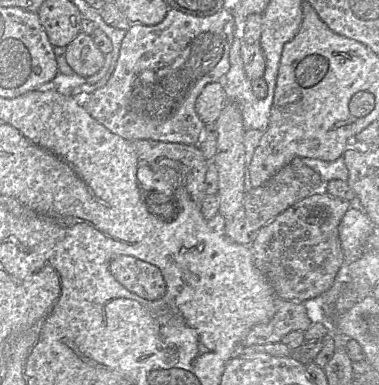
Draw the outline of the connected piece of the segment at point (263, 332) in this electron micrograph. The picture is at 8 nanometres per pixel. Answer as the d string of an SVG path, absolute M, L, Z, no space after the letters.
M276 297L275 314L267 323L255 325L242 342L242 346L276 343L291 331L306 331L312 324L307 309L299 302Z

